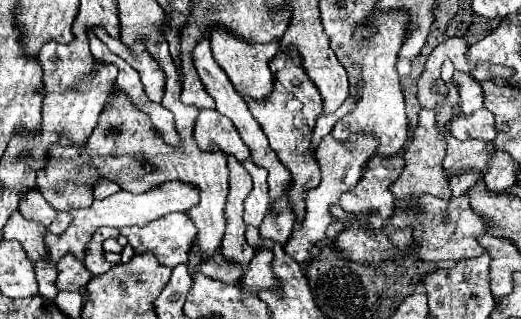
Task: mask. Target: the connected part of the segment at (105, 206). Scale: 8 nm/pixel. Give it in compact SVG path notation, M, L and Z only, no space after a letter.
M167 181L159 187L155 187L153 191L147 191L147 193L141 193L141 195L131 195L127 191L119 191L115 195L109 195L107 199L101 199L101 201L93 201L91 207L87 209L71 209L71 215L73 215L73 223L69 225L67 233L61 233L59 237L55 237L53 233L45 233L45 245L47 245L47 253L51 253L51 263L53 265L47 265L43 261L43 265L35 265L35 273L37 273L37 283L39 283L39 295L45 297L45 299L53 299L57 289L53 287L53 281L57 279L57 263L61 257L65 257L67 253L73 253L75 257L83 259L85 257L85 247L87 243L91 241L93 233L107 225L107 227L127 227L127 225L147 225L159 217L165 217L167 213L175 213L175 211L187 211L191 209L193 205L197 205L199 201L199 193L193 185L187 185L183 181Z

